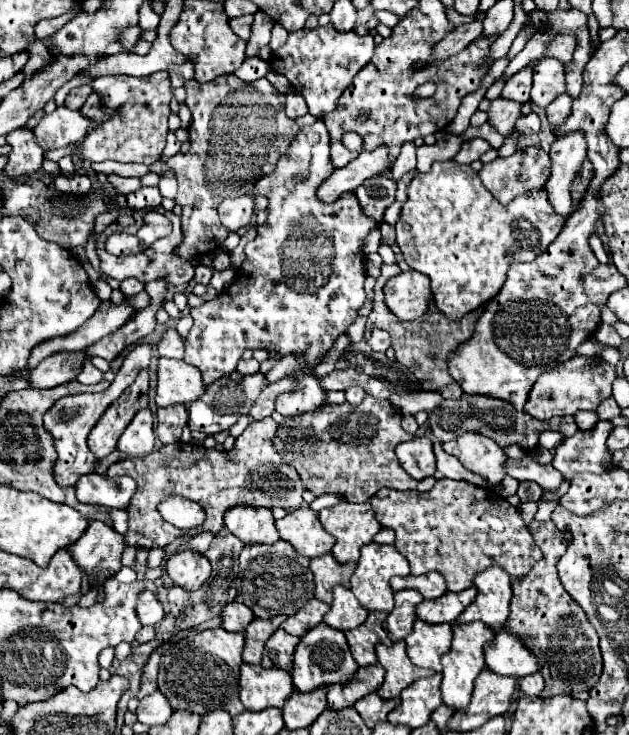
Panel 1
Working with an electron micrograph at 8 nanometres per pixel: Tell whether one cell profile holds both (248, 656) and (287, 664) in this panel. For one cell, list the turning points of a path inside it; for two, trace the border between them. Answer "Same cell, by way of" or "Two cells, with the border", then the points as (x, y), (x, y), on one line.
Two cells, with the border (260, 664), (262, 660), (262, 655), (264, 654), (265, 642), (267, 642), (267, 640), (269, 640), (269, 638), (271, 638), (271, 636), (281, 627)

